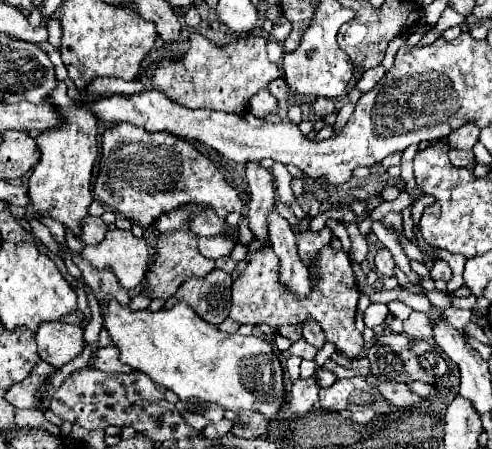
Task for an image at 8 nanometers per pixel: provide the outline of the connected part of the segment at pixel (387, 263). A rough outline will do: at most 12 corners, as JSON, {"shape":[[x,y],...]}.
{"shape":[[386,247],[378,249],[374,265],[384,275],[394,275],[394,259]]}

